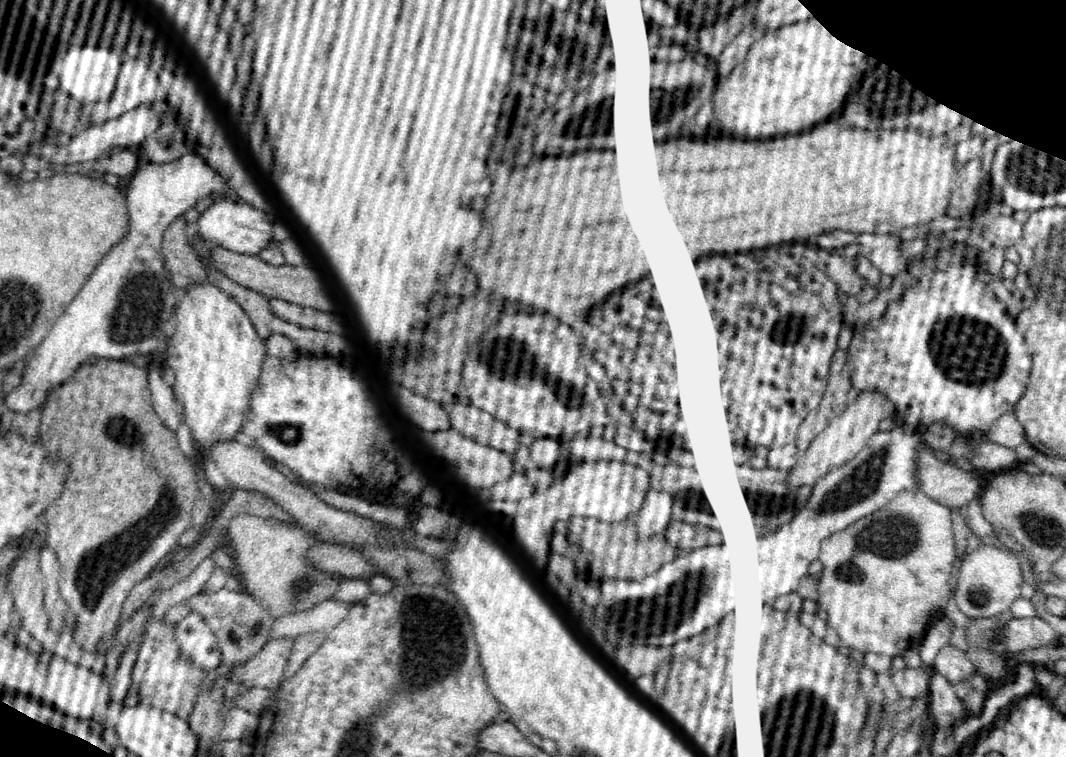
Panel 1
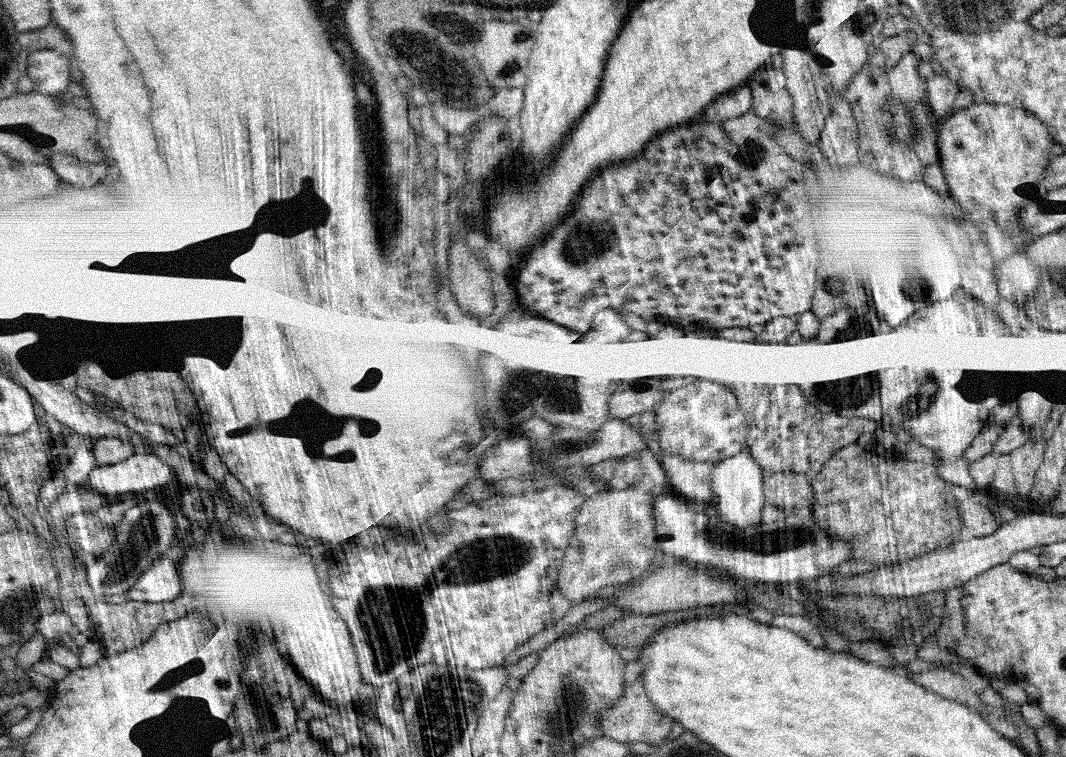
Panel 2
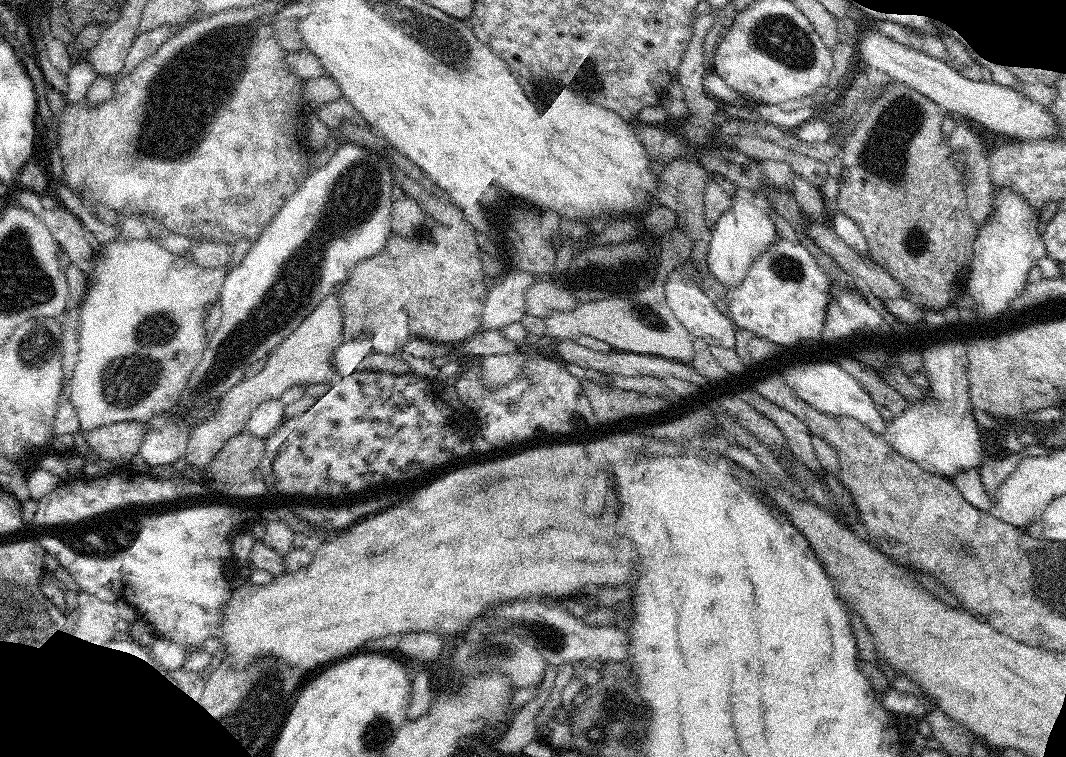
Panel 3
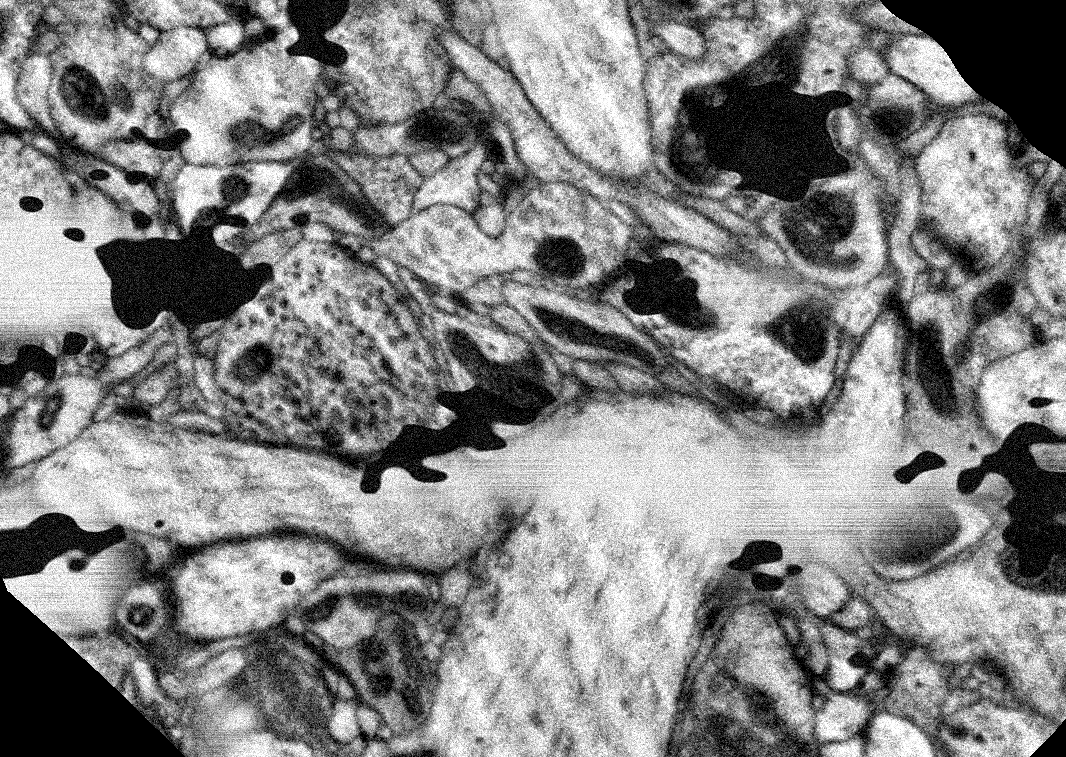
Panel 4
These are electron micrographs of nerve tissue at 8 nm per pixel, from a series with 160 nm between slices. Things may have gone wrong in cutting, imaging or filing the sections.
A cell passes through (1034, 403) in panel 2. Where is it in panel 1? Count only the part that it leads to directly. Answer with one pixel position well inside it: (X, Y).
(989, 583)

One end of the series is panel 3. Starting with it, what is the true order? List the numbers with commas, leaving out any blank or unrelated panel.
3, 1, 4, 2

